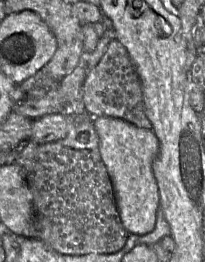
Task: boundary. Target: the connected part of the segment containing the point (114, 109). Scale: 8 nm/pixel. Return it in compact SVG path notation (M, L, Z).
M112 39L99 63L87 76L83 85L83 102L86 112L92 117L123 119L137 127L153 130L143 102L141 79L126 48Z

